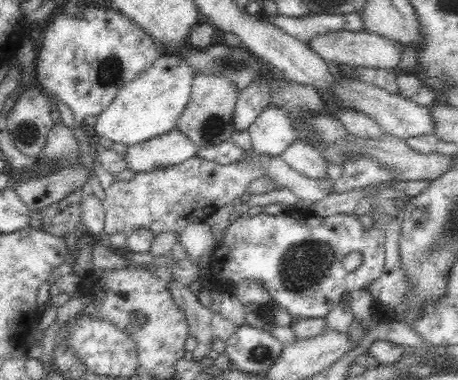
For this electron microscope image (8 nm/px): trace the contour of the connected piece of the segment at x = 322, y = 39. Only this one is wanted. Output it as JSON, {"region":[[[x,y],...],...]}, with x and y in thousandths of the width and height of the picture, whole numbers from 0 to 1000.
{"region":[[[745,79],[699,87],[681,97],[670,116],[714,166],[729,166],[742,176],[764,171],[764,176],[801,176],[823,184],[867,182],[867,166],[871,166],[876,139],[884,126],[865,108],[832,97],[825,87],[801,87],[797,79],[782,84]]]}

